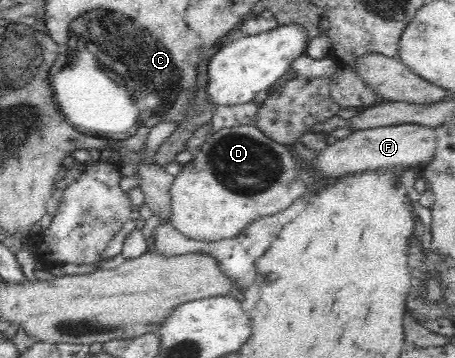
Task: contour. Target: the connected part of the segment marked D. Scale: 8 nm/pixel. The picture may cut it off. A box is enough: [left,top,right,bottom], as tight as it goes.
[170,124,310,242]

